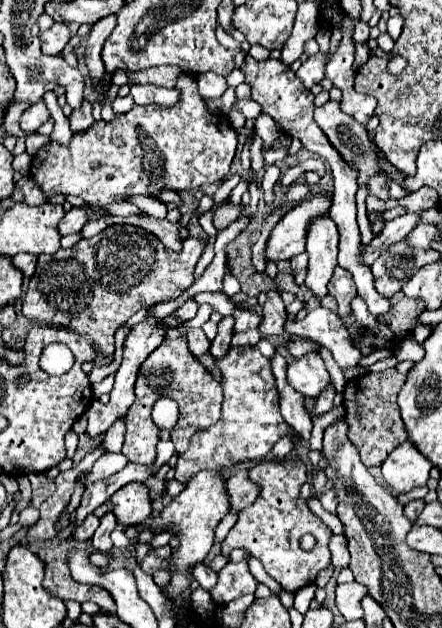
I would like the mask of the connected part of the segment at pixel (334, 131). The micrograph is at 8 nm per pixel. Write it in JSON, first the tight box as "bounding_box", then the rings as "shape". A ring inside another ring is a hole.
{"bounding_box":[314,101,388,199],"shape":[[[328,101],[322,107],[314,109],[314,119],[320,125],[320,129],[326,133],[328,141],[344,155],[344,159],[348,159],[348,163],[352,163],[358,171],[360,171],[360,185],[368,185],[370,187],[370,195],[376,195],[378,199],[388,199],[388,177],[384,173],[380,173],[378,167],[378,155],[376,155],[376,145],[368,139],[368,133],[364,131],[364,127],[360,127],[360,123],[356,123],[356,119],[352,119],[350,115],[346,115],[340,109],[338,101]]]}

